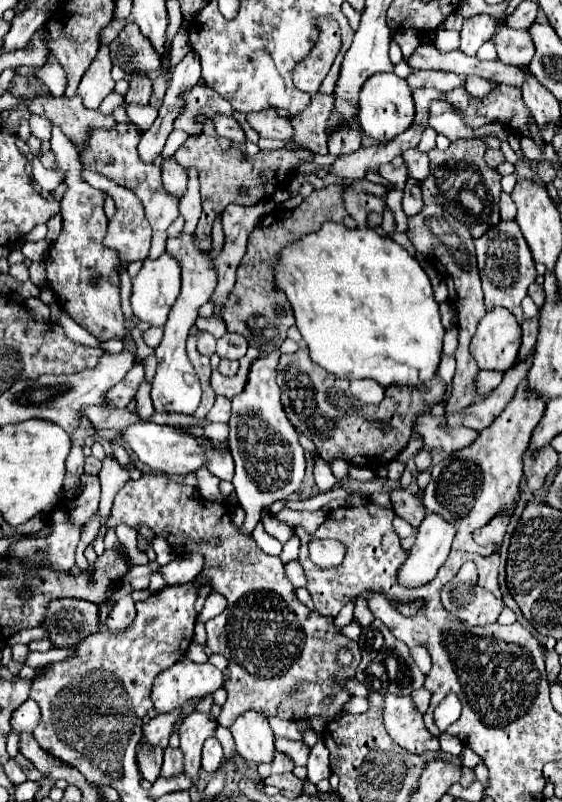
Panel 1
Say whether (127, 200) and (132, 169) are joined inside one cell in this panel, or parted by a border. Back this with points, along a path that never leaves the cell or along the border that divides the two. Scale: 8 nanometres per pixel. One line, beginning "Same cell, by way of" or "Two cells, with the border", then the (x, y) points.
Two cells, with the border (104, 175), (120, 186), (131, 188), (139, 196), (139, 199), (142, 199), (147, 220)

